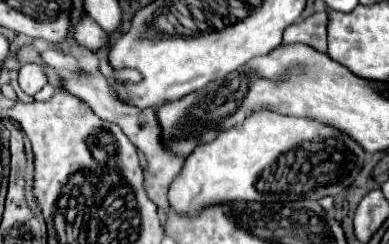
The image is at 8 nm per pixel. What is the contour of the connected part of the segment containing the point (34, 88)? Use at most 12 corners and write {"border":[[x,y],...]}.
{"border":[[38,64],[20,68],[20,88],[34,96],[46,76]]}

